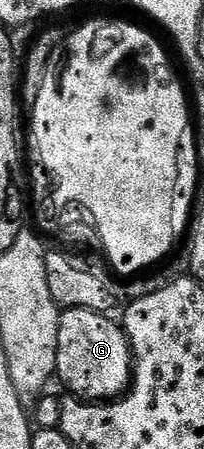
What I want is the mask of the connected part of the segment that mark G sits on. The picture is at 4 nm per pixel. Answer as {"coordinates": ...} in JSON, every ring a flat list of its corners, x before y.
{"coordinates":[[63,310,57,328,58,381,68,386,74,397,88,403,114,400,127,393,133,377,131,341,122,325,107,314,92,310]]}

